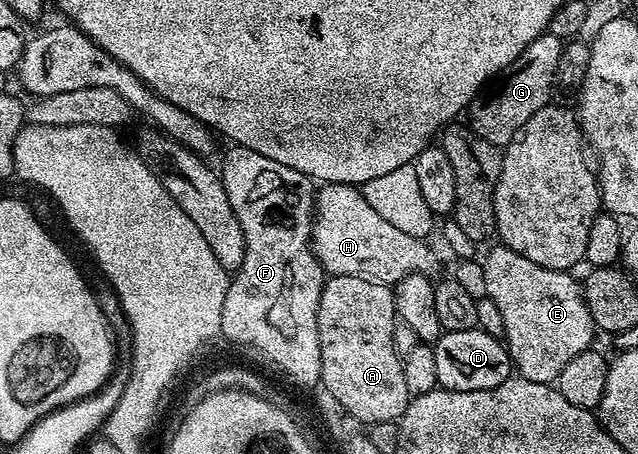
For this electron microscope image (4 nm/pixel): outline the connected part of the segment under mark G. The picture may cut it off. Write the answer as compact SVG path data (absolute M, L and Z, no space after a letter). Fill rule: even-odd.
M546 33L535 37L523 53L506 69L501 72L496 79L492 80L484 89L478 91L473 102L467 108L468 126L473 128L473 132L483 141L487 141L495 148L503 149L551 101L549 94L554 94L555 68L559 65L559 53L563 46L563 39L554 33Z

